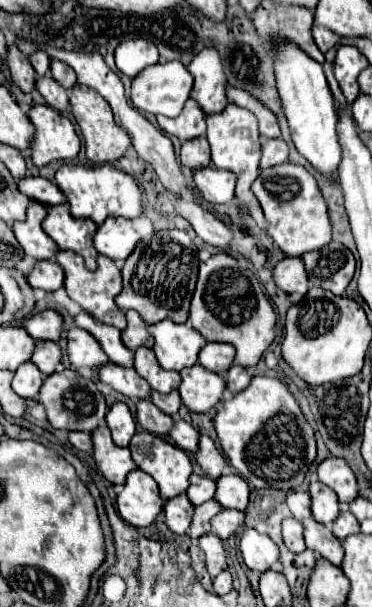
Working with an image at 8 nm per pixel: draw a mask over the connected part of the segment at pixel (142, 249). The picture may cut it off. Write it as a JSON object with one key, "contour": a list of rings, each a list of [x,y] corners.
{"contour":[[[164,229],[156,231],[150,239],[140,241],[136,249],[130,253],[122,267],[124,289],[116,297],[116,305],[124,311],[134,309],[140,317],[150,325],[162,319],[172,319],[174,323],[186,323],[190,299],[198,279],[198,247],[188,237],[186,231],[180,229]]]}

